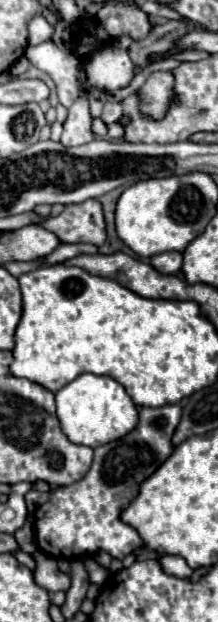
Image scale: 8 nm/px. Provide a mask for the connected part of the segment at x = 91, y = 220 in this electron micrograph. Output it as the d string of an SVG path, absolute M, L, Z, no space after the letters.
M94 198L78 206L66 206L62 214L50 216L38 224L54 232L62 244L94 244L100 248L106 242L102 204Z

